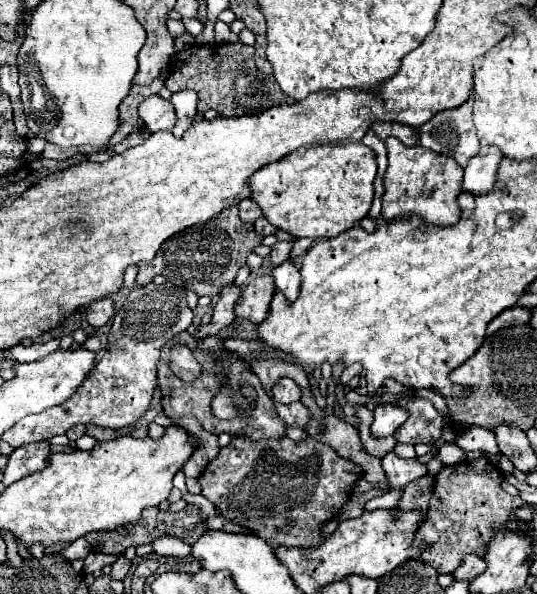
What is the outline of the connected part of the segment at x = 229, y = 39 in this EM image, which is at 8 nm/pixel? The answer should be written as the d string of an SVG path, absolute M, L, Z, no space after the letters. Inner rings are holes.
M217 21L215 23L215 43L235 43L239 41L235 33L231 33L229 25L223 23L223 21Z

